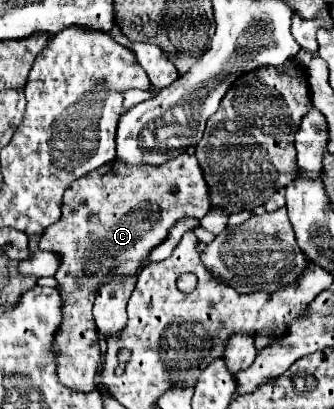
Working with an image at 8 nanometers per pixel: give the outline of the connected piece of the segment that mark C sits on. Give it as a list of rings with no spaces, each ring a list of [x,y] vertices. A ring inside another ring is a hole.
[[[181,153],[177,159],[167,161],[163,165],[123,165],[123,161],[115,159],[87,175],[79,181],[73,181],[71,187],[63,195],[63,215],[61,219],[47,227],[47,231],[39,239],[39,249],[55,251],[61,257],[61,267],[55,273],[59,281],[57,289],[63,299],[63,325],[57,331],[55,339],[55,355],[59,367],[59,379],[63,385],[77,391],[93,391],[97,389],[93,383],[97,365],[99,365],[99,345],[95,335],[95,323],[91,313],[91,301],[95,301],[95,289],[105,285],[113,277],[133,275],[139,269],[139,263],[149,255],[153,247],[157,247],[169,233],[175,221],[183,217],[203,219],[211,209],[211,195],[207,189],[207,181],[203,181],[203,173],[193,155]]]

